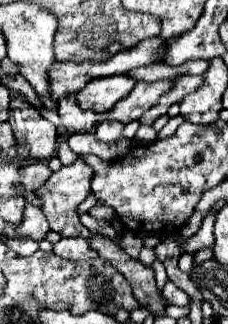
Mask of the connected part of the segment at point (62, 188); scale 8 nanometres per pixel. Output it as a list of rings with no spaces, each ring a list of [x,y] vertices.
[[[76,160],[72,166],[62,166],[58,172],[50,174],[46,184],[36,190],[36,196],[42,200],[42,212],[50,224],[50,230],[62,234],[62,236],[82,236],[90,240],[94,236],[78,218],[78,206],[84,202],[84,198],[90,194],[90,182],[92,182],[92,168],[84,164],[82,160]]]

